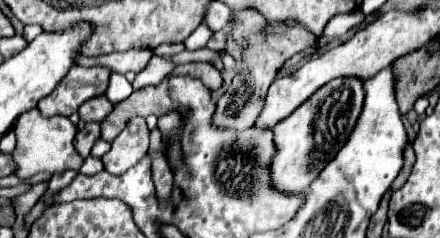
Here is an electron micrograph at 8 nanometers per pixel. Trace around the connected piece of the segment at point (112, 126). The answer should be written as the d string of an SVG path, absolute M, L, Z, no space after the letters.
M161 81L159 85L151 85L151 87L143 87L139 91L133 91L131 97L127 97L125 101L117 103L111 111L111 115L101 123L101 137L105 141L113 141L123 127L127 125L127 121L135 115L139 117L147 117L147 115L165 115L167 111L177 111L181 113L181 109L177 105L173 105L173 101L169 101L167 95L167 81Z

